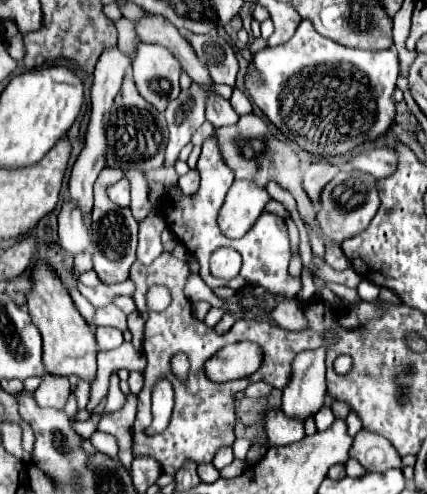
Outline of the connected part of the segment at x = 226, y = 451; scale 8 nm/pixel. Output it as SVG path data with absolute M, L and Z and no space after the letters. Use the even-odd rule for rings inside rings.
M221 448L221 450L215 454L215 458L213 458L213 466L215 466L217 470L225 468L225 466L231 464L231 462L233 462L233 452L231 452L231 448Z

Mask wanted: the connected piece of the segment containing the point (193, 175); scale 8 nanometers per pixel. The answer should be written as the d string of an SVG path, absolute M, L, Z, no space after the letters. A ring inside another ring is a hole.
M191 170L189 174L181 176L181 178L179 178L179 186L181 186L181 190L183 190L185 196L197 192L197 170Z

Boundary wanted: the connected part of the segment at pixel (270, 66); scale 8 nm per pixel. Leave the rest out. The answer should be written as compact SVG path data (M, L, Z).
M301 20L295 36L285 42L285 44L279 44L275 48L263 48L259 50L255 56L253 56L253 66L255 70L251 74L245 74L245 90L247 94L251 96L251 100L263 110L263 114L289 138L293 140L295 144L299 144L303 150L311 152L311 154L317 154L317 156L335 156L335 154L345 154L349 152L351 148L363 144L365 140L375 140L377 136L381 136L393 122L395 118L395 104L391 100L393 96L393 90L395 90L395 82L399 78L399 58L397 58L397 52L393 48L389 50L377 50L377 52L371 52L371 50L355 50L355 48L345 48L341 44L335 44L333 40L329 38L323 38L321 34L315 32L313 24L309 20Z

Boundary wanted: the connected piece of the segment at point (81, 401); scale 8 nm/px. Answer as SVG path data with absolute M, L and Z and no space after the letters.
M79 382L73 394L75 394L75 398L77 398L77 406L79 406L79 408L85 408L87 402L89 402L89 384Z

